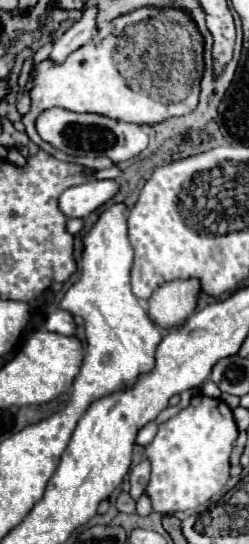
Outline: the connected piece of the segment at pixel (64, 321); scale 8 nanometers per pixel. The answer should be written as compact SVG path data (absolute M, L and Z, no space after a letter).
M55 310L47 318L45 328L51 330L51 332L57 332L57 334L63 334L63 336L71 336L73 330L75 330L75 322L73 322L73 316L67 310Z

